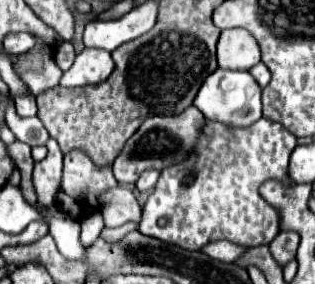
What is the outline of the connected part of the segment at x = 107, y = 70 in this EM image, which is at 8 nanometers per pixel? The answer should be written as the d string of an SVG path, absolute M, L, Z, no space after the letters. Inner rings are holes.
M84 49L70 71L66 71L60 79L60 85L64 87L82 87L106 81L114 69L114 61L110 53L98 51L98 49Z

